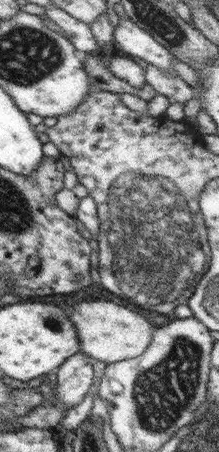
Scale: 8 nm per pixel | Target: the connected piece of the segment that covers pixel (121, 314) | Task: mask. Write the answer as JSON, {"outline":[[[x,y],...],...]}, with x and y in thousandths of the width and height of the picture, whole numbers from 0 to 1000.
{"outline":[[[498,664],[352,668],[297,688],[315,692],[315,701],[342,719],[342,732],[361,746],[361,768],[370,768],[365,779],[461,796],[489,808],[644,788],[689,765],[699,735],[717,728],[699,710],[671,701],[616,695]]]}

